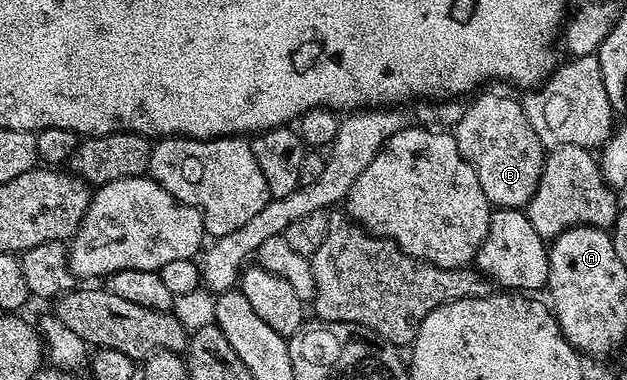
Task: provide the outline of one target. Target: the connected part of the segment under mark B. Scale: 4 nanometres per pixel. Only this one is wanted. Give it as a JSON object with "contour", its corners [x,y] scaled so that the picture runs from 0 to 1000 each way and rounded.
{"contour":[[[764,250],[758,253],[761,261],[748,282],[738,284],[734,316],[724,329],[730,403],[737,403],[743,426],[762,455],[762,487],[769,487],[769,508],[775,508],[786,547],[841,547],[864,466],[871,389],[858,371],[858,350],[845,339],[845,318],[839,318],[836,276],[828,258],[815,261],[810,250]]]}

